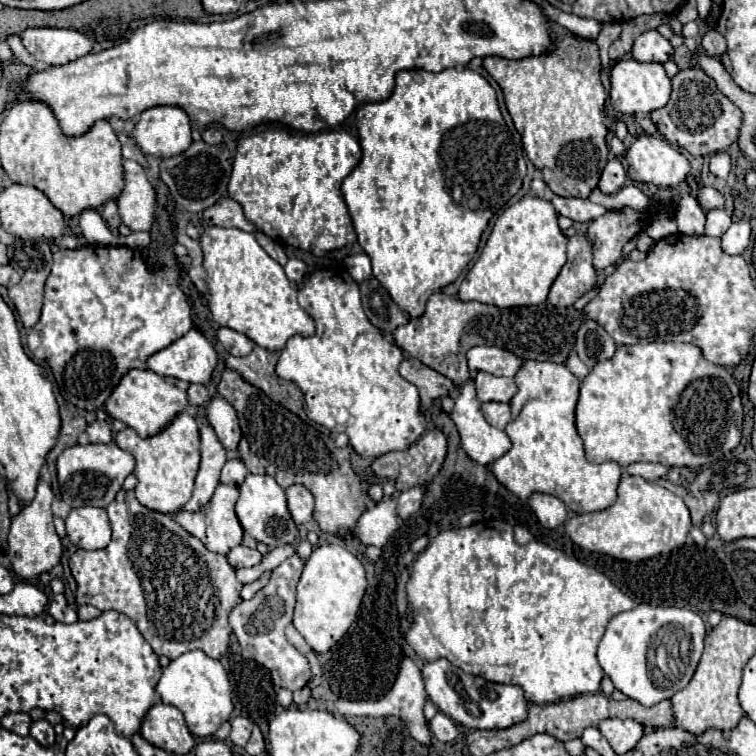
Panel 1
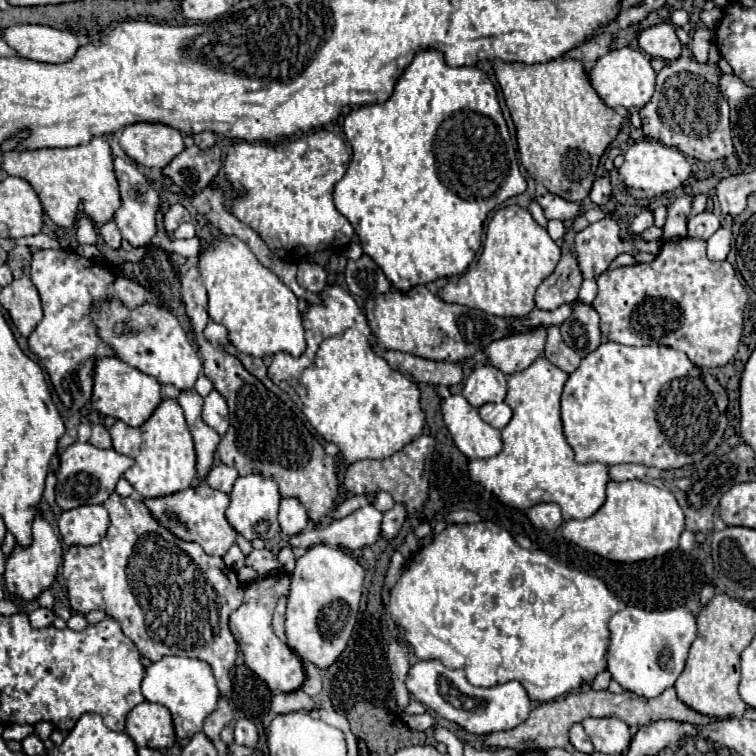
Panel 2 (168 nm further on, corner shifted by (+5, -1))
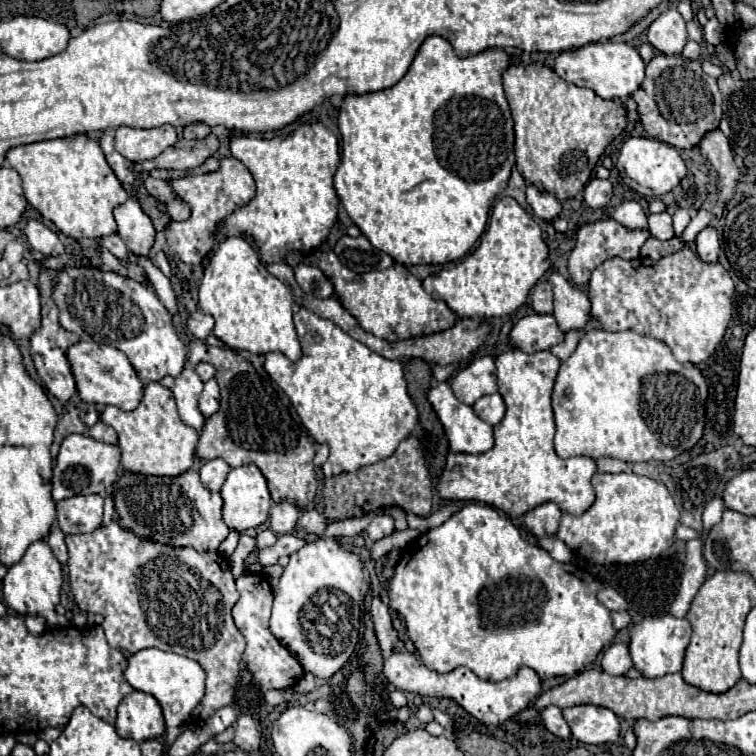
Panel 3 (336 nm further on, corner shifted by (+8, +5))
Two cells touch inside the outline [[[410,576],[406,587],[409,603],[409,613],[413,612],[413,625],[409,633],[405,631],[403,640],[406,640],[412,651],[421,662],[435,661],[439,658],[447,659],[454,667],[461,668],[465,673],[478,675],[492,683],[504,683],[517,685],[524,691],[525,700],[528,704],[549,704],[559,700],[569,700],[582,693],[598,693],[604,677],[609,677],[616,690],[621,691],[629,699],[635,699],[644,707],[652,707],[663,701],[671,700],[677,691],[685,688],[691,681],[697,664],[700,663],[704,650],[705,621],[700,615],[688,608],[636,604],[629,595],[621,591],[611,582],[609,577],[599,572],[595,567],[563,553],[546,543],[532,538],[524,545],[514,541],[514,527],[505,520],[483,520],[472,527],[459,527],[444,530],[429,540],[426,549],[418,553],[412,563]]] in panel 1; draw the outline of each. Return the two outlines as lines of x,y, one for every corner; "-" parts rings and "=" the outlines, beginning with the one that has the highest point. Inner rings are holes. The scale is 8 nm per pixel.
483,520
472,527
463,526
441,531
437,537
429,540
426,549
418,553
412,564
406,592
410,615
413,612
413,625
411,625
409,633
405,631
403,640
410,645
419,661
430,662
439,658
447,659
454,667
461,668
465,673
478,675
492,683
517,685
524,691
528,704
549,704
559,700
569,700
582,693
600,692
602,679
606,675
596,656
599,642
614,615
618,615
622,611
630,611
637,606
636,602
619,587
616,587
609,577
595,567
578,561
576,557
571,557
534,537
524,545
518,544
514,541
514,527
505,520
=
640,603
630,611
614,615
609,621
598,645
598,663
616,690
644,707
652,707
664,699
671,700
693,678
704,650
705,624
698,613
688,608

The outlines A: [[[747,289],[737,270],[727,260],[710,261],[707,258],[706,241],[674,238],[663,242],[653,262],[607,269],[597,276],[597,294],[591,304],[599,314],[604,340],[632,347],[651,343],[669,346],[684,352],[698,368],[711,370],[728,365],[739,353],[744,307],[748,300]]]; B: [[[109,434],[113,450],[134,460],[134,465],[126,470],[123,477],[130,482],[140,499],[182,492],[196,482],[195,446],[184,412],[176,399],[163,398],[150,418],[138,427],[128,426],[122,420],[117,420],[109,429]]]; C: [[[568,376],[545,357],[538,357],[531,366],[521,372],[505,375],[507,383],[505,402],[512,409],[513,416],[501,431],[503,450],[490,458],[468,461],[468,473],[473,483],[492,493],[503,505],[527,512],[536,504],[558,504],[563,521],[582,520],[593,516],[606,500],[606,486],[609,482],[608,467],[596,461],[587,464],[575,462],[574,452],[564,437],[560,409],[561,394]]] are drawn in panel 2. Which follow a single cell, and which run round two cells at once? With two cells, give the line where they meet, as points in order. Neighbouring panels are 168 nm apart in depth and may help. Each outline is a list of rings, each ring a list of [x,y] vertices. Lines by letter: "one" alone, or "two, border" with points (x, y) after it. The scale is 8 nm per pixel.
A: one
B: one
C: one

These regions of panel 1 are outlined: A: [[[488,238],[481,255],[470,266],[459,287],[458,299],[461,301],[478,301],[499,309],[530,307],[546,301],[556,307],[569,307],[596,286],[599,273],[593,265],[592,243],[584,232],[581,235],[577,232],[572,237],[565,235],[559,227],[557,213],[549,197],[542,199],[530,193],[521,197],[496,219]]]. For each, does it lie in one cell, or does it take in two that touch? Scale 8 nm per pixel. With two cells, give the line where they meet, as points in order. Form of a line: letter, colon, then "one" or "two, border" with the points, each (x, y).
A: two, border (569, 237), (566, 242), (565, 262), (550, 285), (547, 300)

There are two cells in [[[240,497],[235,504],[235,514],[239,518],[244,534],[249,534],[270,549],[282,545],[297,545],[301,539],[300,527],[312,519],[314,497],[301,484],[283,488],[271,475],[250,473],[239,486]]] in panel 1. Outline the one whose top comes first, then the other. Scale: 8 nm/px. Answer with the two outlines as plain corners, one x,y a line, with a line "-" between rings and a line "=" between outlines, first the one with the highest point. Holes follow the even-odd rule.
250,473
239,486
240,497
235,504
235,514
239,518
244,534
249,534
270,549
282,545
297,545
301,539
300,526
297,526
287,507
285,488
271,475
=
293,484
285,488
287,507
297,526
303,526
312,519
314,497
311,491
301,484

